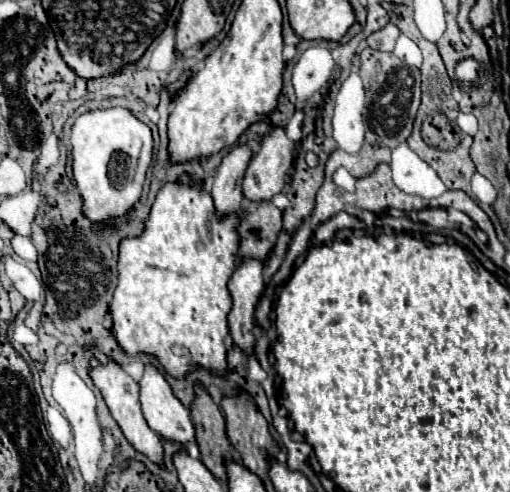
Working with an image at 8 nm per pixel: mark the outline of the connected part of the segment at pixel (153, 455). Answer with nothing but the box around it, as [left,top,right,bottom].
[89,358,163,462]

